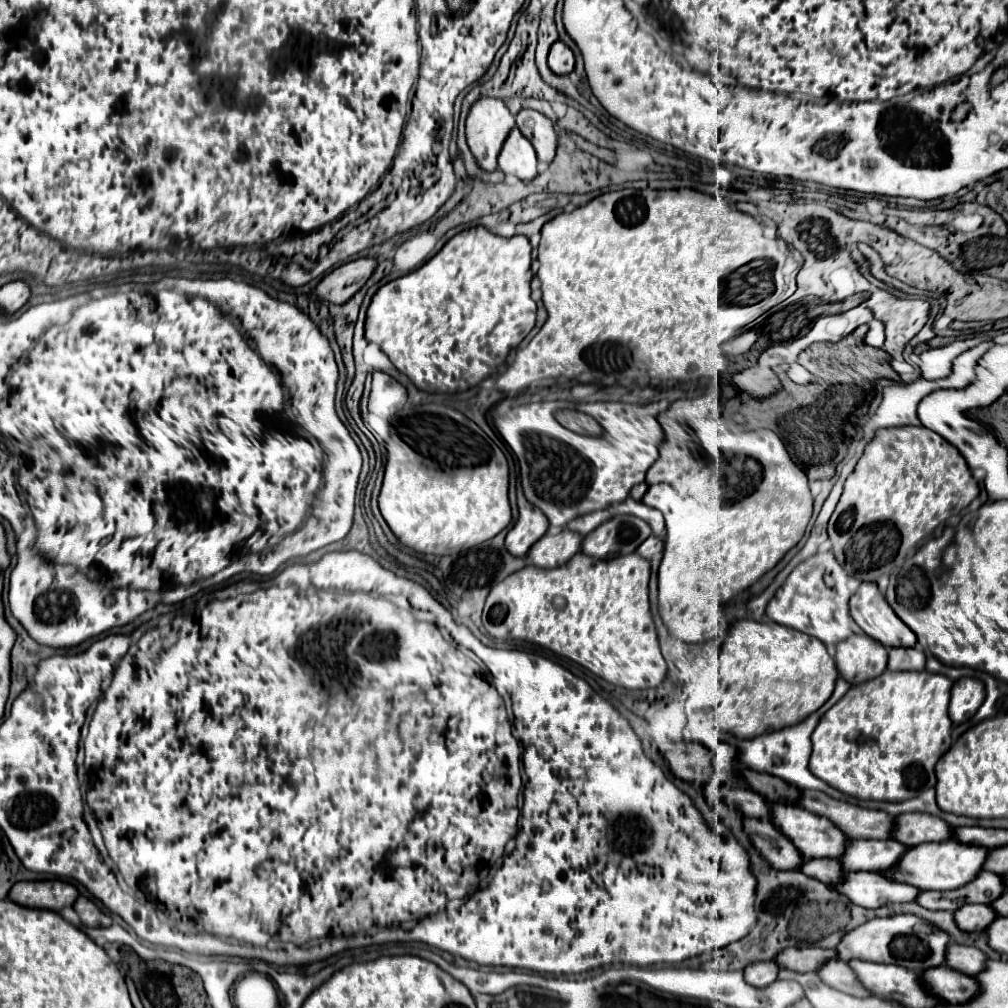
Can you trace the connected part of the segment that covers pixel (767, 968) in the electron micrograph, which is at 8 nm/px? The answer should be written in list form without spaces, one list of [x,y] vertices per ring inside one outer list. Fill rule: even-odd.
[[[761,961],[761,963],[751,963],[745,967],[745,981],[753,987],[767,987],[777,979],[779,967],[773,965],[773,961]]]

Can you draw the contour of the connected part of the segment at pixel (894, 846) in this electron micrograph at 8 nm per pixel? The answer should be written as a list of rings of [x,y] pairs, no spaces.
[[[849,841],[849,851],[839,857],[845,871],[875,871],[883,873],[891,869],[905,853],[905,845],[897,841]]]

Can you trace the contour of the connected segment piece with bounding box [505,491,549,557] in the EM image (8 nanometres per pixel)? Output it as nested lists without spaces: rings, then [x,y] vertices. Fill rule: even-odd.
[[[521,491],[517,495],[517,507],[519,507],[519,519],[507,533],[505,547],[509,549],[509,553],[523,557],[529,551],[529,547],[547,533],[549,521],[541,509],[537,509],[523,497]]]

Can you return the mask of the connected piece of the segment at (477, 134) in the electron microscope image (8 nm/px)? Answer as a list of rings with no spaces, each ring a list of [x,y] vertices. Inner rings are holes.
[[[479,99],[471,107],[465,125],[465,137],[475,163],[483,171],[497,169],[497,155],[513,125],[515,117],[501,99]]]

